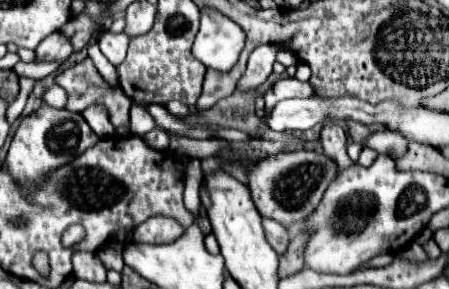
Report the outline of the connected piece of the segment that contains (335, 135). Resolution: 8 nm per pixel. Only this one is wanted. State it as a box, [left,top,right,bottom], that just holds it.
[321,123,353,172]

